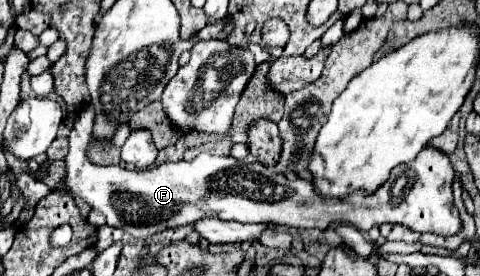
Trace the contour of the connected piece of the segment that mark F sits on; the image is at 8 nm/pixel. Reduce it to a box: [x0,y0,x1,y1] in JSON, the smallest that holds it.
[59,104,463,238]

